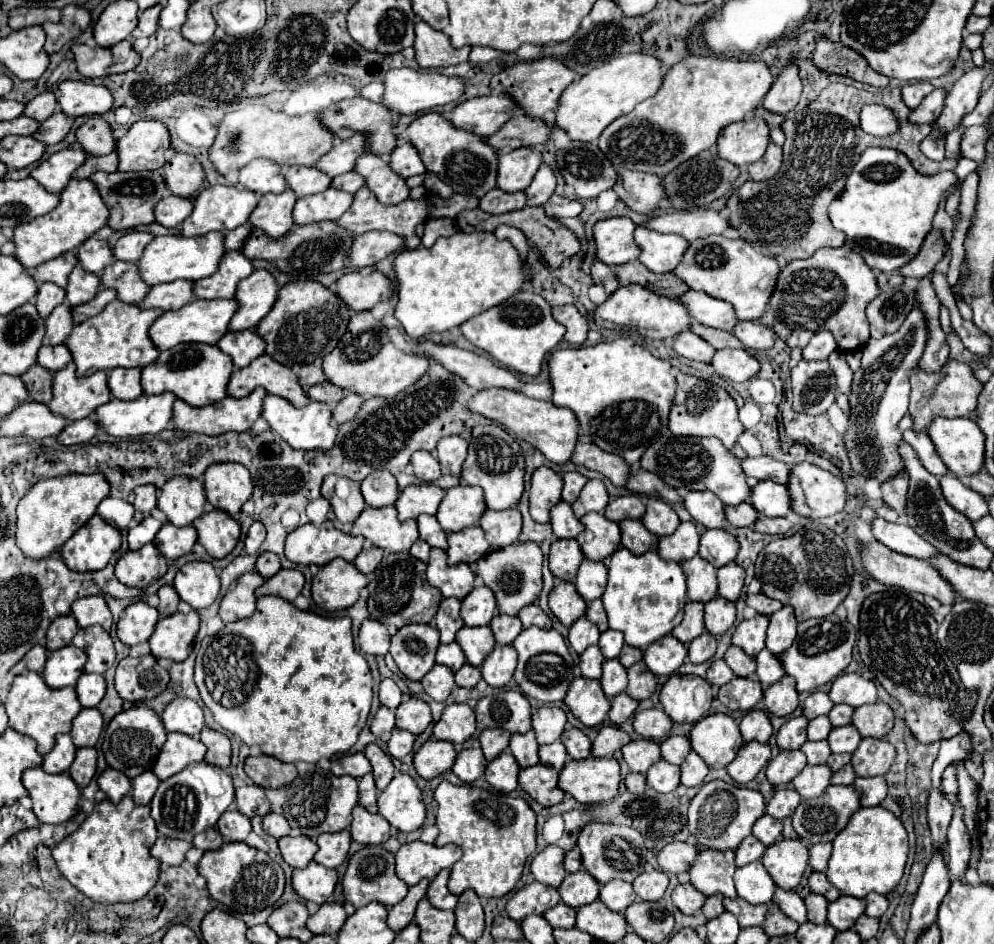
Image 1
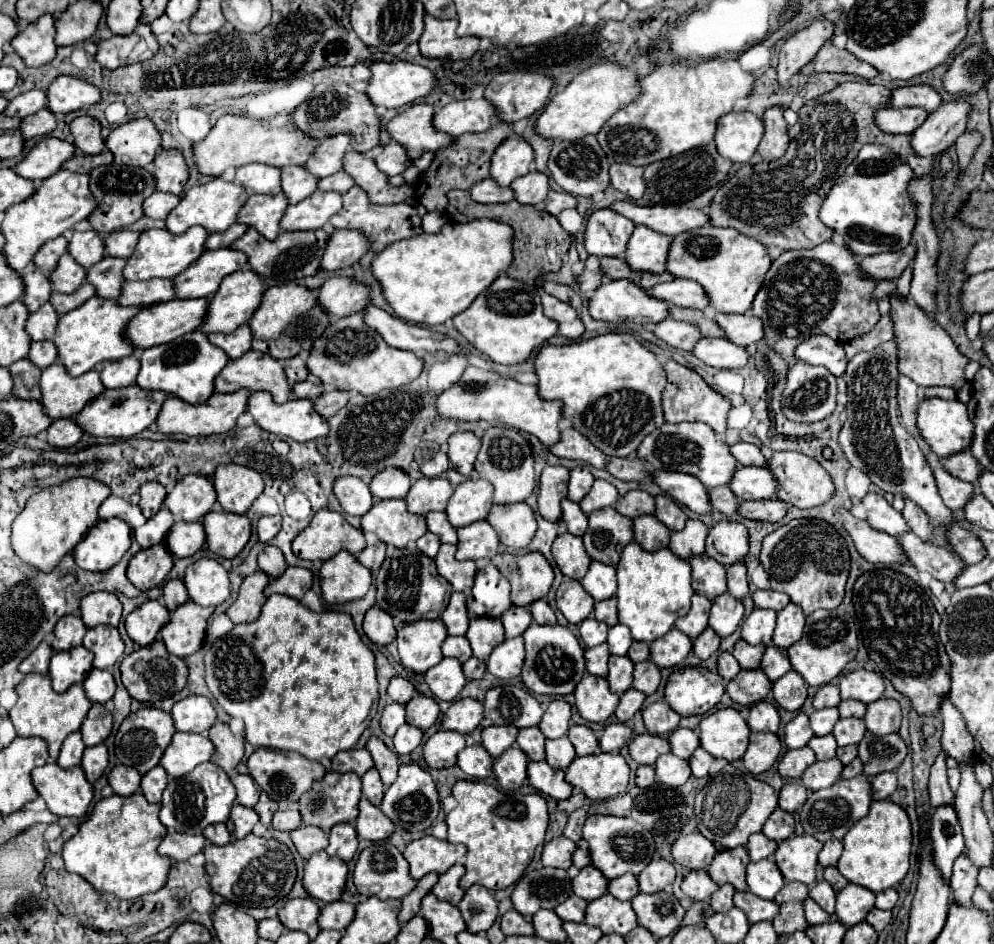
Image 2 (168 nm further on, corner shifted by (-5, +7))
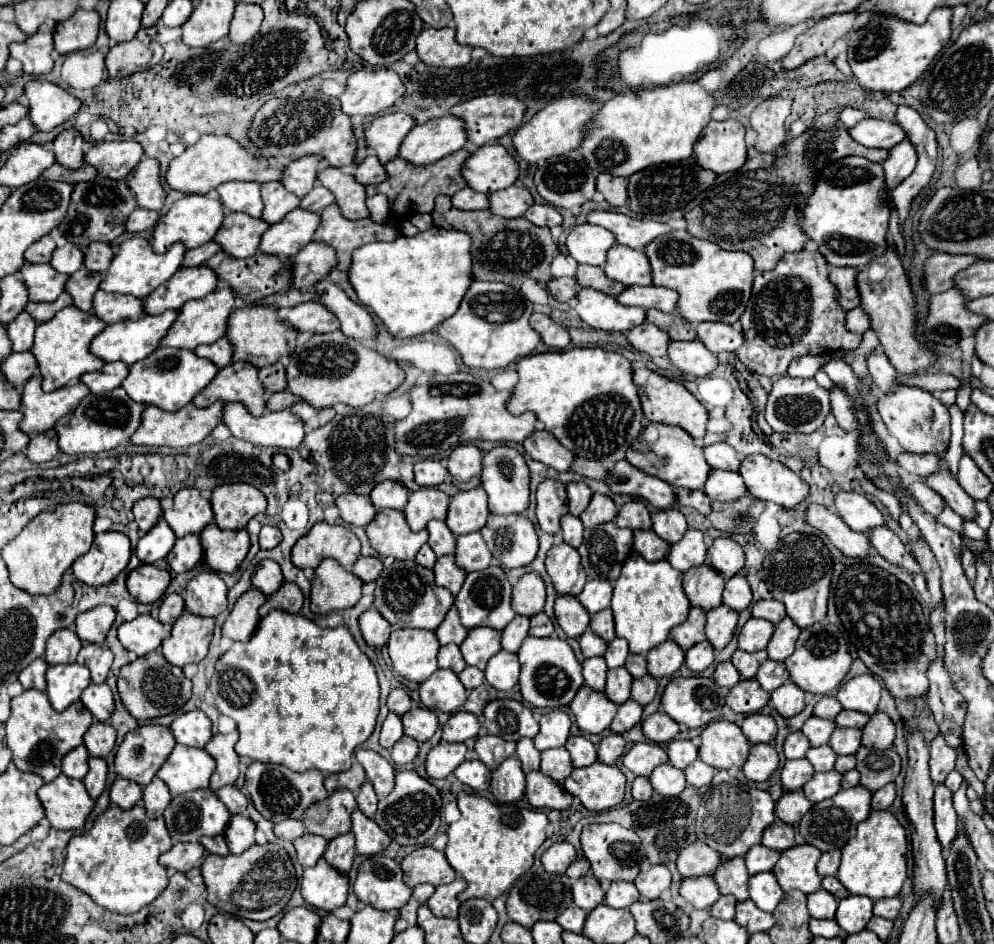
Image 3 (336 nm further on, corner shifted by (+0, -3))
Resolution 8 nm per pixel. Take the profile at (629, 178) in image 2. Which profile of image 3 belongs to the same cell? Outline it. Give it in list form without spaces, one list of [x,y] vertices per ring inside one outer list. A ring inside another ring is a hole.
[[[600,174],[596,178],[596,190],[602,192],[612,206],[624,206],[628,200],[628,178],[614,178],[612,174]]]

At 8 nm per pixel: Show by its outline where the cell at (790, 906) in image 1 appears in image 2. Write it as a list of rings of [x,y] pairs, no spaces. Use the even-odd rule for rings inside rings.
[[[811,898],[805,900],[805,916],[809,924],[823,924],[823,922],[831,922],[833,916],[827,914],[819,904],[815,904]]]

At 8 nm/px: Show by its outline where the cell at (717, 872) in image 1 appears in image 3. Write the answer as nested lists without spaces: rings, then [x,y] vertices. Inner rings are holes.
[[[744,858],[724,860],[712,876],[720,888],[720,894],[732,894],[738,902],[748,898],[748,870],[744,866]]]

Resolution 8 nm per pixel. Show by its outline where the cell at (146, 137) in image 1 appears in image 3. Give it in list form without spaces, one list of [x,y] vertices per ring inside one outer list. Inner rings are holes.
[[[102,142],[94,144],[86,152],[86,162],[92,164],[100,174],[114,178],[114,180],[124,180],[126,176],[132,174],[132,170],[138,166],[142,160],[144,150],[138,142]]]

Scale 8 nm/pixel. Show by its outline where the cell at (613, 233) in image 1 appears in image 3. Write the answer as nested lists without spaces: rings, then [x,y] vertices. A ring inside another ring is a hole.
[[[594,224],[574,226],[568,234],[566,248],[578,264],[604,266],[608,250],[616,244],[616,238],[610,230]]]

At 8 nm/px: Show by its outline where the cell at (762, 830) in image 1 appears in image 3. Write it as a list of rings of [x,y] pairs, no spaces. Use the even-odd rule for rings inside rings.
[[[774,820],[762,834],[762,844],[772,850],[788,850],[794,846],[794,828],[782,820]]]

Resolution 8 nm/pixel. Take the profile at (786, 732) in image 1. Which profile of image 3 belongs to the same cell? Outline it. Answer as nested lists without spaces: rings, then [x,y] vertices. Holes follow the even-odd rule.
[[[794,732],[794,734],[788,734],[788,738],[784,742],[784,756],[788,760],[804,758],[808,748],[810,748],[810,742],[806,740],[806,736],[802,732]]]

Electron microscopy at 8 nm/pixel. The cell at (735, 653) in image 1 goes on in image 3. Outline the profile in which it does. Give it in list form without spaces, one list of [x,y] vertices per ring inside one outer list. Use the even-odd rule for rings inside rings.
[[[736,650],[732,654],[732,664],[738,668],[740,678],[754,678],[758,666],[766,660],[766,650],[758,650],[758,652],[742,652]]]

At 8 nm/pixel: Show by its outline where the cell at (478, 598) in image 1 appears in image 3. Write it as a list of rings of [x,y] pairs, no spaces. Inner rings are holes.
[[[492,564],[478,572],[470,572],[454,602],[458,608],[458,614],[460,614],[462,626],[466,626],[466,628],[488,626],[494,630],[502,630],[516,616],[510,606],[510,592],[512,592],[512,584],[508,582],[506,574],[502,572],[502,568],[498,564]]]

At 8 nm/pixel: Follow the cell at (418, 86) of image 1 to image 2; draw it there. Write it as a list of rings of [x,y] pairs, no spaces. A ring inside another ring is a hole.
[[[373,62],[365,94],[375,106],[403,108],[431,92],[435,78],[413,62]]]

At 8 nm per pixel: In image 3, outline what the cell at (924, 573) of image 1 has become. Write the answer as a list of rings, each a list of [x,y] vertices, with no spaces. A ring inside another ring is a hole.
[[[810,504],[806,510],[806,520],[814,528],[822,530],[844,556],[866,558],[870,554],[870,548],[872,548],[870,538],[862,532],[850,530],[846,522],[832,510],[818,506],[818,504]]]

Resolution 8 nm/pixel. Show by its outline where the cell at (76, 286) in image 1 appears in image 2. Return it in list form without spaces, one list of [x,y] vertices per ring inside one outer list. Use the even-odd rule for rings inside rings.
[[[69,254],[59,258],[59,264],[55,268],[55,272],[47,274],[51,280],[51,286],[55,292],[61,294],[71,294],[75,292],[75,288],[79,288],[79,284],[85,282],[85,268],[81,268]]]

